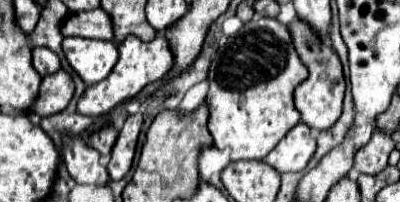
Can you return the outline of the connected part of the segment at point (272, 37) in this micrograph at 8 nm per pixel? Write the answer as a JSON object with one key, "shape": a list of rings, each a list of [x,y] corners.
{"shape":[[[256,18],[246,22],[234,36],[222,38],[218,44],[218,54],[210,66],[210,90],[206,102],[210,106],[208,130],[214,138],[218,150],[226,150],[230,160],[264,160],[266,154],[300,122],[300,112],[294,106],[294,88],[308,76],[306,66],[300,62],[292,42],[290,32],[284,24],[274,18]]]}

